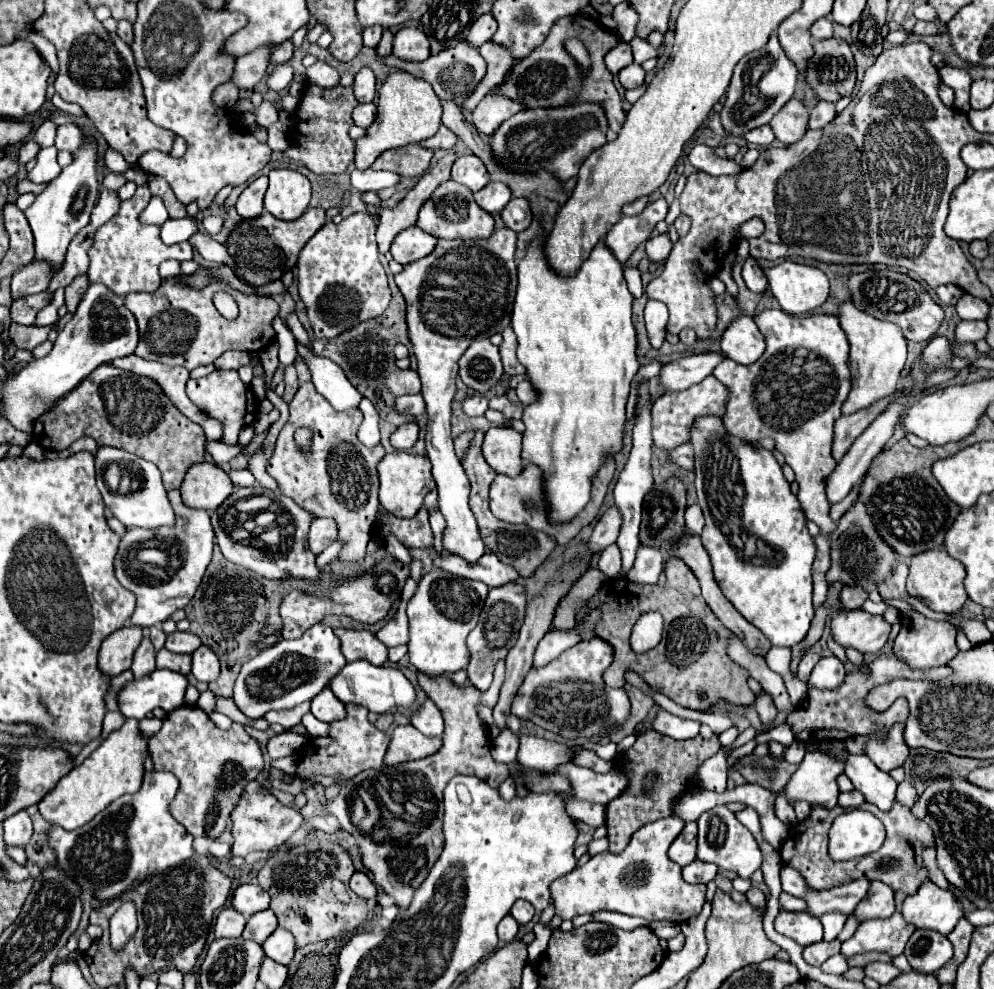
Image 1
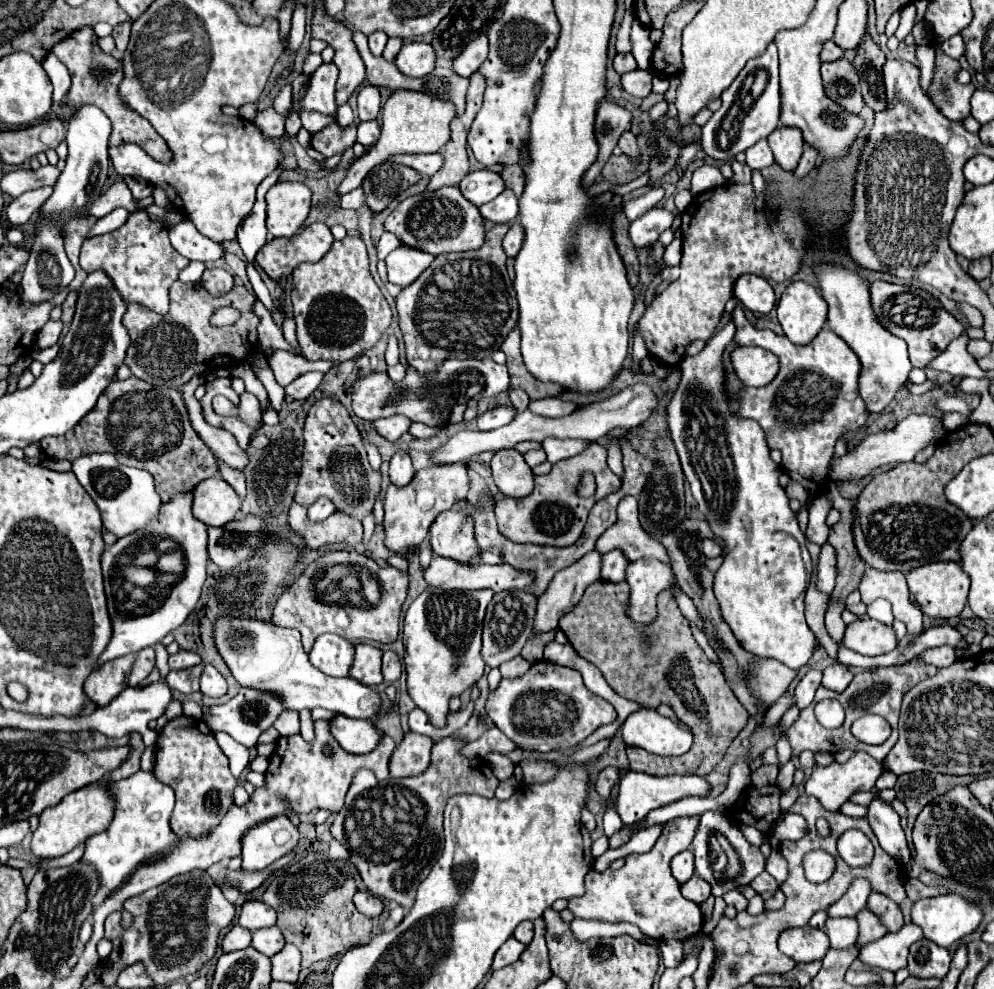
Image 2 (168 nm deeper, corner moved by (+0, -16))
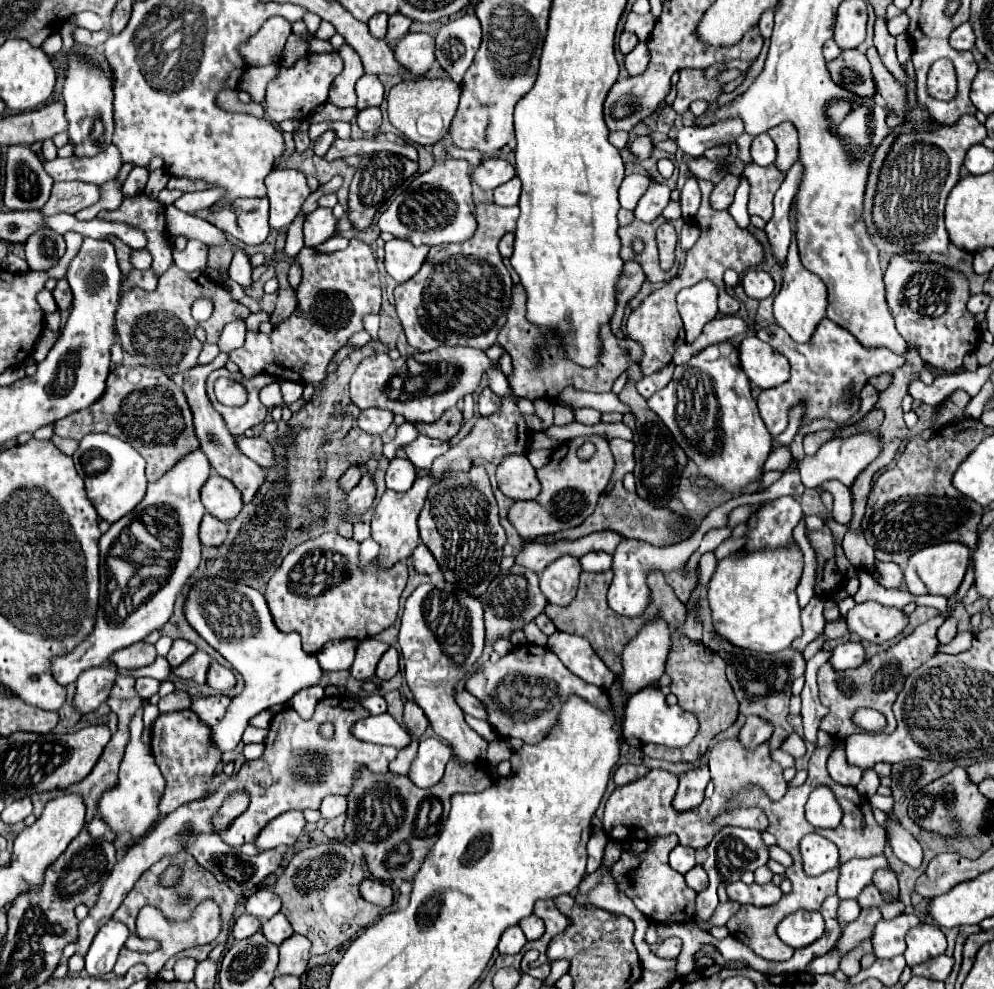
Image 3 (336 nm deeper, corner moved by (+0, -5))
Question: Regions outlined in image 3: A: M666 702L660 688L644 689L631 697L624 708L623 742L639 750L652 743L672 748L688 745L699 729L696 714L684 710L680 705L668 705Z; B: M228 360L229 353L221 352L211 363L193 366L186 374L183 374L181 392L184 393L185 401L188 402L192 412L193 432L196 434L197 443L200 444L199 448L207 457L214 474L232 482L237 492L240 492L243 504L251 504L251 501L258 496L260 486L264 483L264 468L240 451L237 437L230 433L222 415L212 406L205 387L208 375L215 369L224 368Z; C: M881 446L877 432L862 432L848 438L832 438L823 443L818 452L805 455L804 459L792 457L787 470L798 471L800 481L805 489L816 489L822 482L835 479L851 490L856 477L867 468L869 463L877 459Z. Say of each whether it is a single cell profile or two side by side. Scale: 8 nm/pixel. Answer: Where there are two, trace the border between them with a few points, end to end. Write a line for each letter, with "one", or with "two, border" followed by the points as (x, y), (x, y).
A: one
B: one
C: one

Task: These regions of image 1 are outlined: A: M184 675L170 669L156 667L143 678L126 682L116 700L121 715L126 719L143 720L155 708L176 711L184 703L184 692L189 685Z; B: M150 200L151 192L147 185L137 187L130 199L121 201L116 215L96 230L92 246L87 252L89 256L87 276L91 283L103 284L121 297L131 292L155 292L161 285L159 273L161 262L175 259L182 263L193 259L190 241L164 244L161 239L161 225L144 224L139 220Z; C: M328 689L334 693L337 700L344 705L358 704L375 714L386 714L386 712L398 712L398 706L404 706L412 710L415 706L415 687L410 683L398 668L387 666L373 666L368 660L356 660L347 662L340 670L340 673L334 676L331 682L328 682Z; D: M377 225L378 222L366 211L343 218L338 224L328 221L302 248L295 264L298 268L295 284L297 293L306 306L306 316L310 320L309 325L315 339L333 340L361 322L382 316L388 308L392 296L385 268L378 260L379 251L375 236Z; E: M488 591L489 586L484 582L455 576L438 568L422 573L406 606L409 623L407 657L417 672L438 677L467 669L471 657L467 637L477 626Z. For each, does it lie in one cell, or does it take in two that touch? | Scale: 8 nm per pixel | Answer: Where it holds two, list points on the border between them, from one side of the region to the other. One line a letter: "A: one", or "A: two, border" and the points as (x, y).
A: one
B: one
C: one
D: one
E: one

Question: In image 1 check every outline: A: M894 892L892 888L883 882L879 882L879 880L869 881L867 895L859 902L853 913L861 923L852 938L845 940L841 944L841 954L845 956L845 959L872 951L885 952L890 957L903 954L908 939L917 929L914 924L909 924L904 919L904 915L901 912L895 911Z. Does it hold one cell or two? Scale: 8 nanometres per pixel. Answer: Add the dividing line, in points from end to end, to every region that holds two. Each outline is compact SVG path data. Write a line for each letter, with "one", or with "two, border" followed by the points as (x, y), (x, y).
A: two, border (895, 913), (885, 918), (868, 918), (861, 921)

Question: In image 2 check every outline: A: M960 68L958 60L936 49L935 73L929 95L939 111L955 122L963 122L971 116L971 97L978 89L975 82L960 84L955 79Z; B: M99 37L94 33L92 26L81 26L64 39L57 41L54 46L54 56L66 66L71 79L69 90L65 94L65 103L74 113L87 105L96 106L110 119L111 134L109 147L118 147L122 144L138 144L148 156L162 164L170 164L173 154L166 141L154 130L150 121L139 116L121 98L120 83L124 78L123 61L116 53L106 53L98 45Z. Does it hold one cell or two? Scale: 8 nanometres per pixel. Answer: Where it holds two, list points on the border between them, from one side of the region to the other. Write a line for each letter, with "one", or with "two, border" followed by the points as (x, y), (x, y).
A: one
B: one

